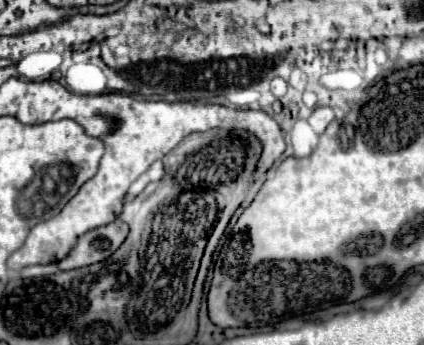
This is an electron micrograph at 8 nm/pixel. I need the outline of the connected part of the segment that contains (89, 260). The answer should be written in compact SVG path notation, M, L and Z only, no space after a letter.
M117 218L107 226L95 228L87 234L83 234L75 248L69 252L69 256L65 256L59 262L59 270L73 270L73 268L81 268L81 266L89 266L101 260L107 260L127 238L129 226Z

